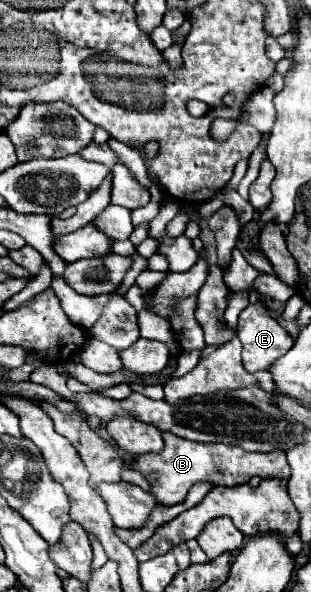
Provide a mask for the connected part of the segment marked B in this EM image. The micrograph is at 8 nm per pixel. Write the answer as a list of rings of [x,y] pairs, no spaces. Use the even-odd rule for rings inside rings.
[[[163,432],[165,448],[157,454],[141,454],[135,456],[135,466],[141,474],[157,474],[155,478],[149,478],[151,494],[157,494],[165,506],[173,506],[185,500],[191,486],[197,482],[209,482],[213,486],[237,486],[241,482],[247,482],[251,476],[259,478],[289,478],[289,464],[285,460],[285,452],[271,450],[271,452],[247,452],[235,445],[223,443],[201,443],[183,440],[175,436],[173,432]]]

